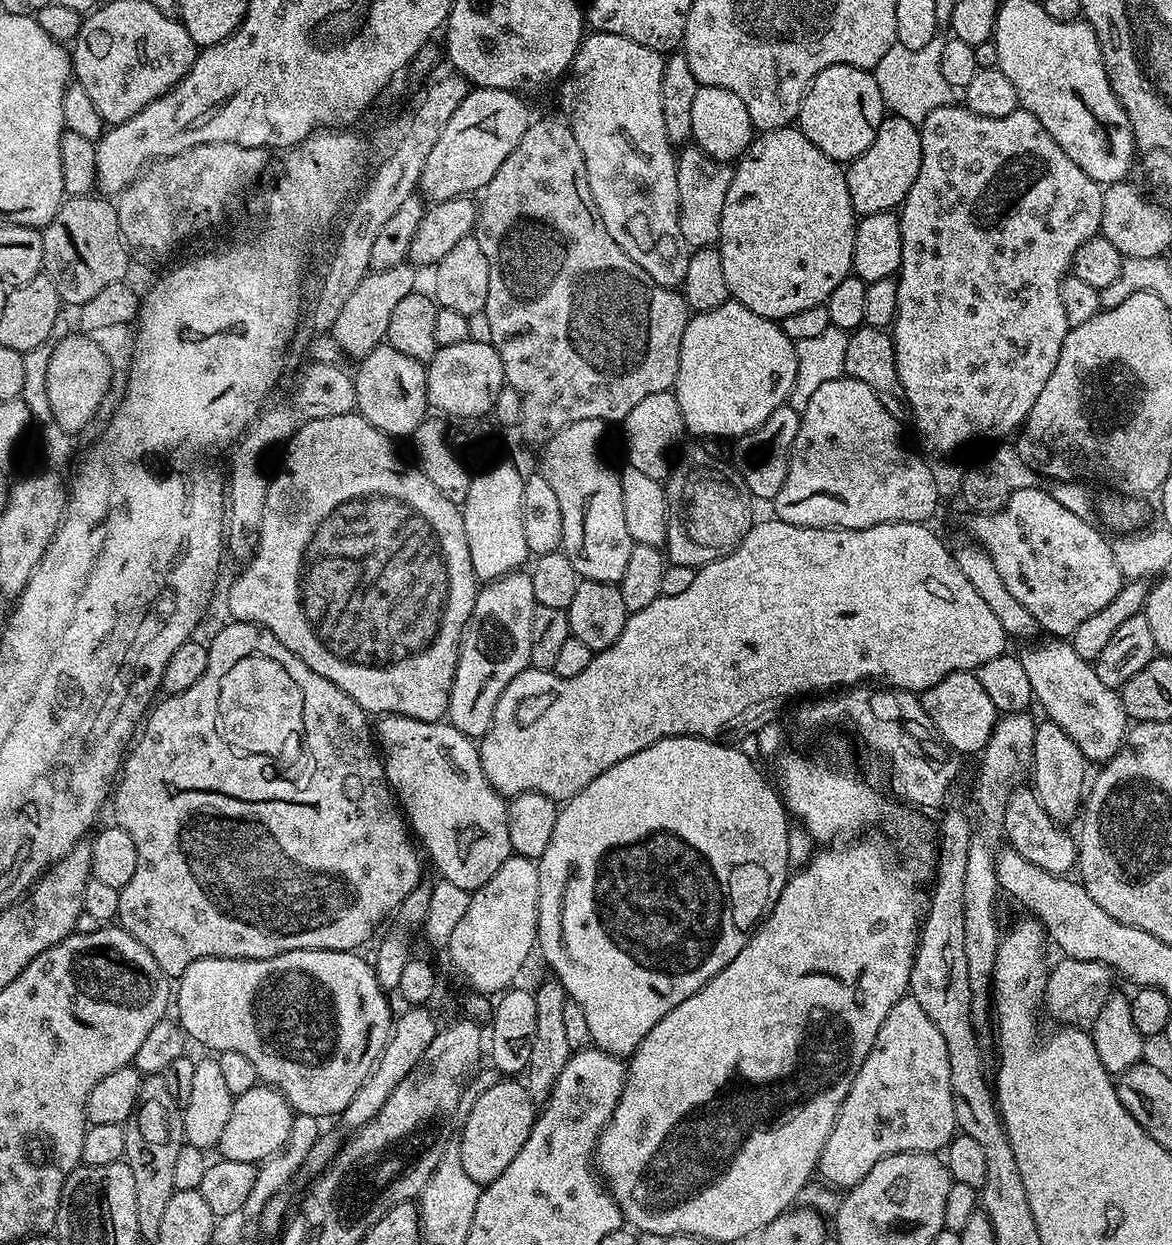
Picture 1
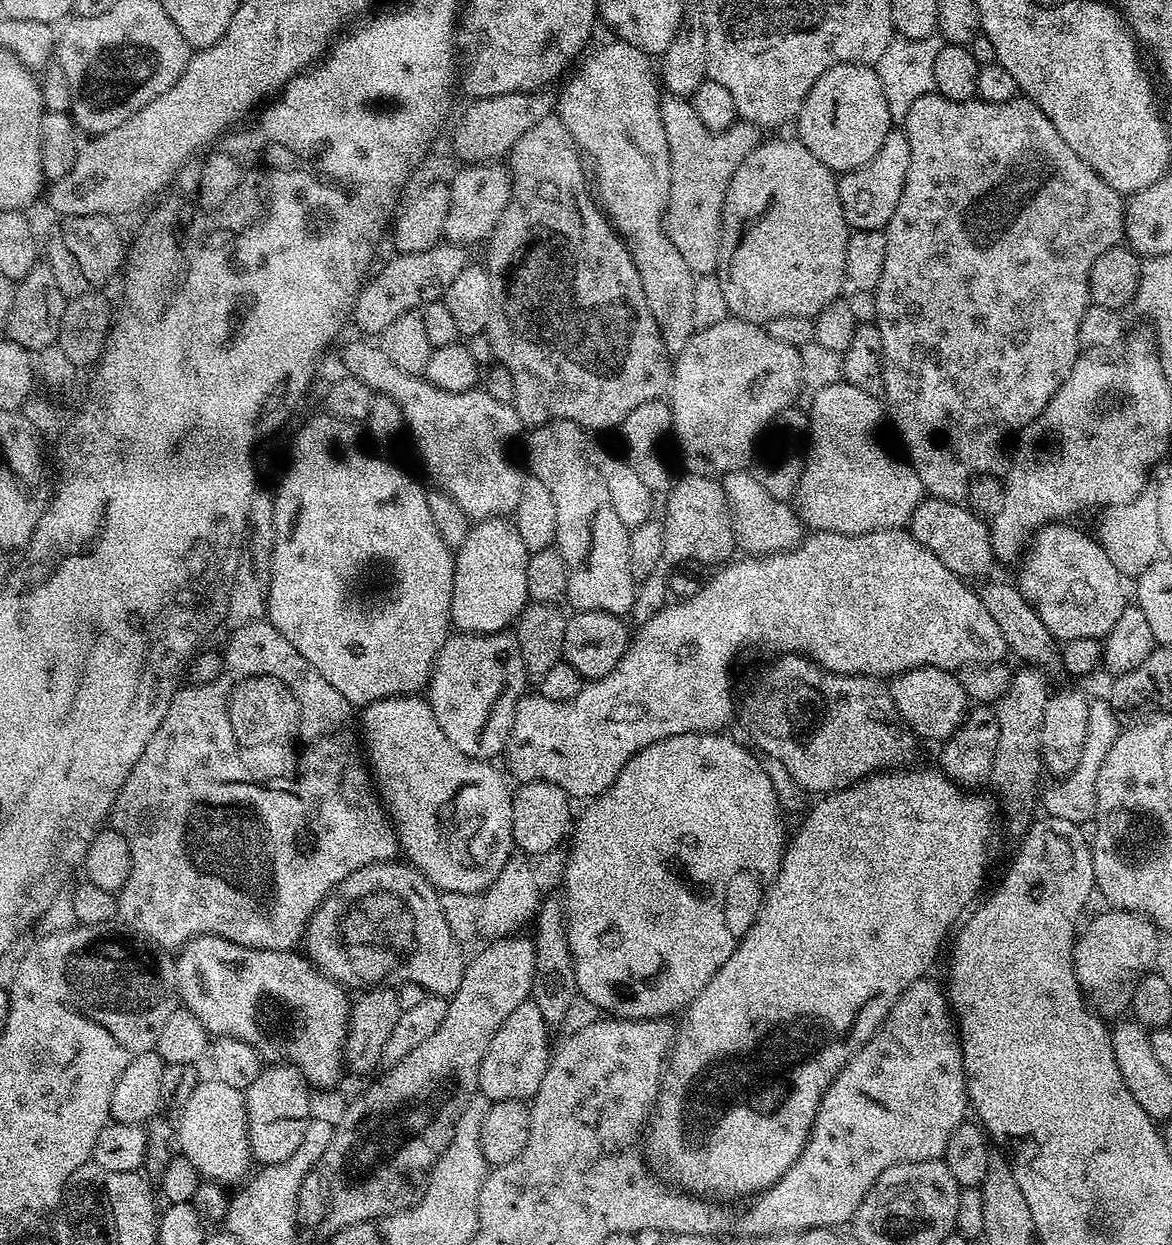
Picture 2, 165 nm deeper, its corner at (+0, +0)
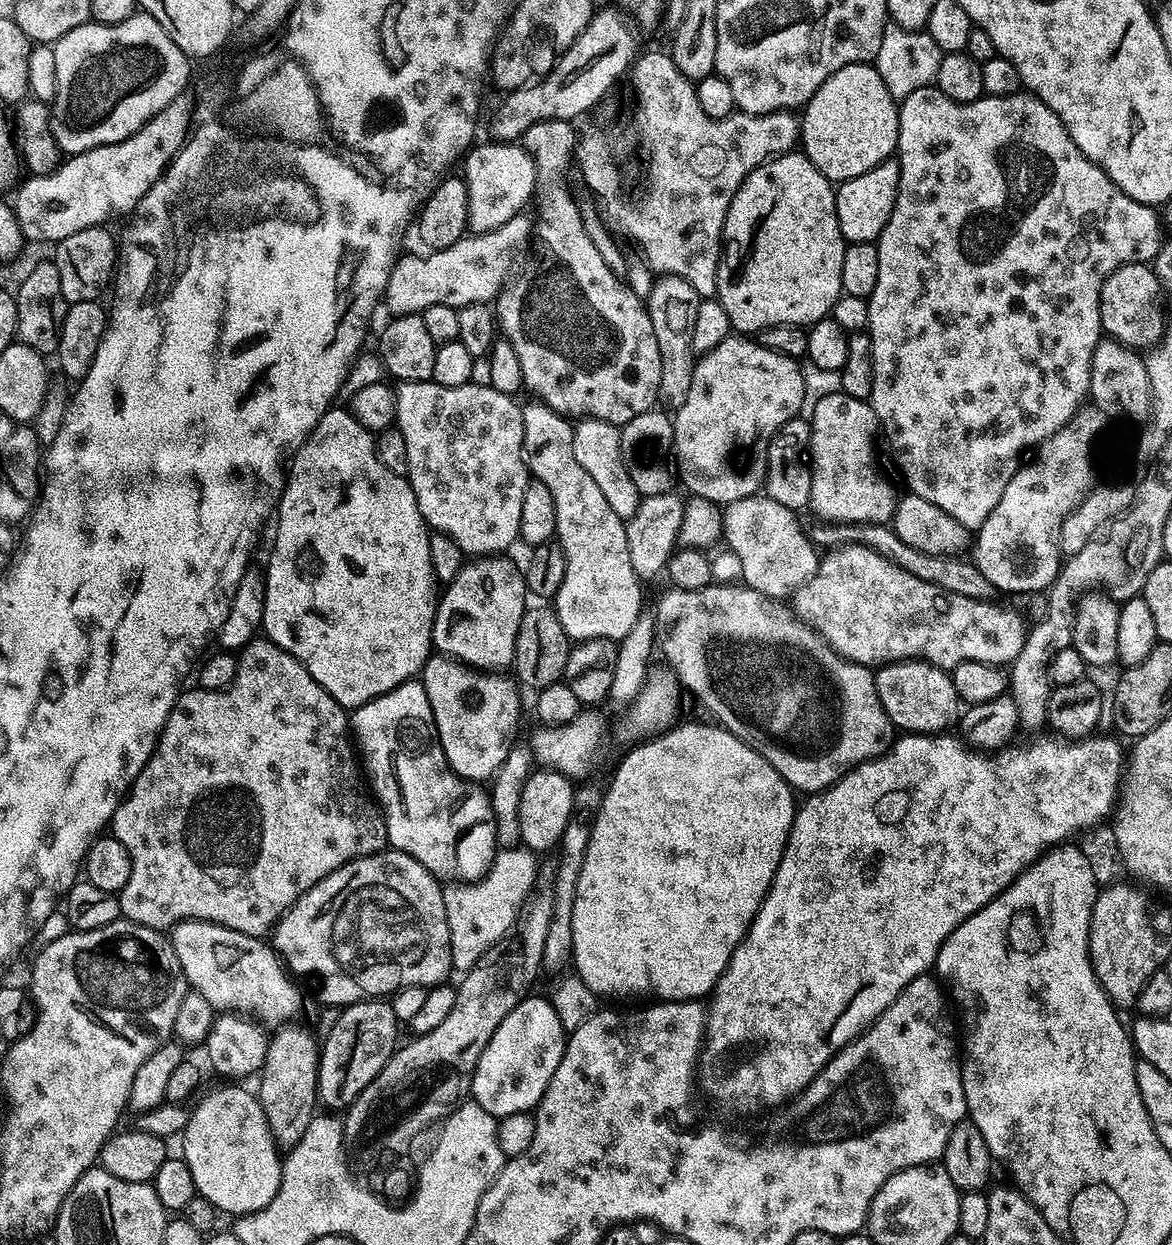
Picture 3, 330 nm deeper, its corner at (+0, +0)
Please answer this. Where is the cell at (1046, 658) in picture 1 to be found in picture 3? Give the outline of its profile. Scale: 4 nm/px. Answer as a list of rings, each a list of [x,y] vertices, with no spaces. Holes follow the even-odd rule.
[[[816,522],[812,530],[810,529],[810,539],[812,543],[824,550],[833,546],[863,545],[866,548],[877,552],[879,556],[897,564],[902,570],[914,574],[914,578],[922,578],[922,582],[930,582],[947,592],[962,594],[966,598],[975,600],[991,601],[994,589],[986,578],[976,569],[971,559],[955,556],[939,556],[938,554],[926,554],[922,550],[914,550],[914,546],[906,546],[902,538],[893,532],[888,524],[841,524],[839,522]]]

